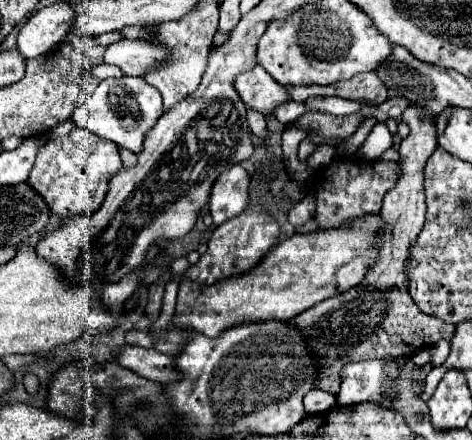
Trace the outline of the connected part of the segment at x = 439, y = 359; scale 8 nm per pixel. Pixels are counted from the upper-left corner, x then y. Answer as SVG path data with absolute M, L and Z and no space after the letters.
M439 341L439 343L435 343L433 347L431 347L431 363L435 365L435 367L439 367L439 365L443 365L443 361L447 359L447 355L449 355L449 351L451 351L451 341Z

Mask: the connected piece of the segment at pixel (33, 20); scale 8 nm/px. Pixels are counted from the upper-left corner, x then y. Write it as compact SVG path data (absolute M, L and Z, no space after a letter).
M57 1L33 13L17 37L17 45L23 57L39 57L59 45L69 33L73 19L75 9L71 1Z

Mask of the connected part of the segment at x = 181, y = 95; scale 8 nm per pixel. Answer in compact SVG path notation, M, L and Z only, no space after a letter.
M207 1L207 5L199 5L195 13L189 13L187 17L179 21L169 21L167 25L149 27L149 29L155 29L155 37L149 41L161 43L171 51L171 57L167 63L163 63L159 69L145 75L145 81L153 85L155 89L159 89L159 93L163 95L165 109L173 109L179 101L189 97L199 87L205 65L207 65L207 57L209 57L211 39L217 29L217 21L219 21L219 7L213 1Z

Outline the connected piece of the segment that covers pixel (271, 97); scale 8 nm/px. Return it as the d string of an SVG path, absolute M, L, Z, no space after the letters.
M255 65L251 71L237 75L235 89L249 109L265 117L273 115L281 103L291 101L291 95L287 93L287 89L283 85L277 85L271 79L271 75L265 73L263 67L259 65Z

